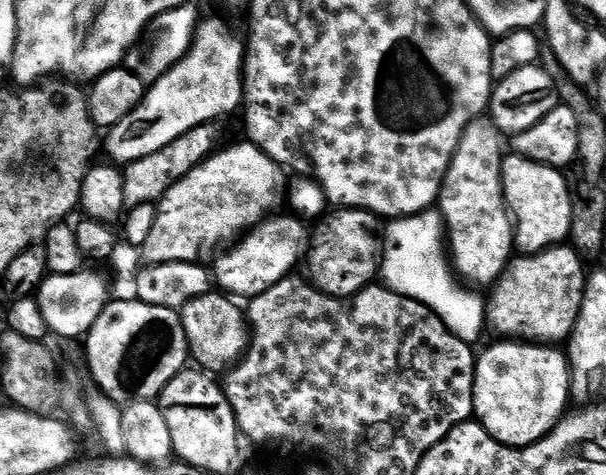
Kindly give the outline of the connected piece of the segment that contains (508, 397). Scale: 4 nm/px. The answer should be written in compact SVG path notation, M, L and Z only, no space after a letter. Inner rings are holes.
M559 350L556 353L556 358L554 358L554 370L546 368L546 370L540 370L540 366L536 368L518 368L518 366L504 366L502 362L496 362L492 358L487 358L486 355L482 354L477 357L477 376L475 378L474 384L474 416L476 417L477 423L484 426L484 430L489 430L489 428L494 428L494 434L492 438L496 438L504 443L506 440L510 440L508 443L509 448L526 448L529 444L534 444L537 440L543 440L545 436L550 435L551 432L558 426L559 422L567 415L568 409L566 409L566 403L571 403L571 365L565 351ZM514 432L518 432L518 436L522 436L522 440L514 440Z

